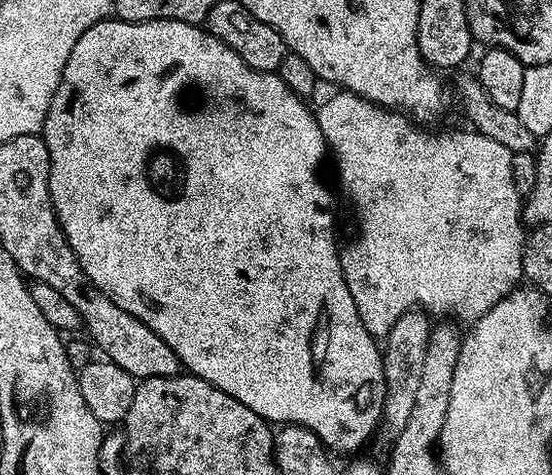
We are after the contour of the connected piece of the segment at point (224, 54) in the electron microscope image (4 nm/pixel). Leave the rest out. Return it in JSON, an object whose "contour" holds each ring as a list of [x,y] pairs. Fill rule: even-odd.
{"contour":[[[157,18],[151,22],[103,20],[92,24],[92,28],[88,28],[88,32],[84,32],[84,36],[80,36],[80,40],[76,40],[76,48],[72,48],[72,56],[68,56],[68,64],[64,64],[64,72],[60,76],[56,96],[52,96],[52,104],[48,108],[48,116],[42,125],[41,136],[46,141],[50,157],[50,199],[54,205],[54,215],[58,217],[60,228],[64,232],[80,268],[86,274],[87,280],[96,288],[100,288],[100,292],[104,292],[104,296],[108,296],[108,300],[120,304],[120,308],[124,308],[124,312],[136,316],[136,320],[140,320],[140,324],[148,324],[148,328],[152,328],[152,332],[156,332],[156,336],[160,336],[160,340],[164,340],[164,344],[168,344],[168,348],[172,348],[179,363],[189,373],[195,374],[200,380],[204,380],[216,388],[220,388],[220,392],[228,392],[228,396],[232,396],[232,400],[240,400],[240,404],[244,404],[244,408],[252,408],[252,412],[256,412],[256,416],[266,419],[267,422],[303,426],[322,441],[322,445],[326,447],[327,451],[333,452],[335,455],[337,455],[336,453],[350,454],[353,450],[360,449],[373,436],[374,429],[377,426],[379,429],[382,422],[382,405],[386,399],[382,352],[374,335],[368,332],[368,328],[364,328],[364,320],[360,320],[360,312],[356,312],[356,300],[352,300],[352,292],[348,292],[348,284],[344,280],[340,245],[338,246],[337,240],[334,239],[334,198],[330,195],[329,188],[318,179],[318,169],[322,166],[322,157],[328,154],[328,147],[320,132],[320,124],[315,111],[311,107],[309,110],[306,106],[309,105],[303,99],[298,98],[296,92],[292,92],[292,88],[288,88],[288,84],[284,84],[284,80],[278,78],[277,73],[269,70],[257,70],[244,64],[244,60],[240,60],[240,56],[236,56],[236,52],[232,52],[232,48],[228,48],[228,44],[216,40],[216,36],[212,36],[201,25],[193,26],[180,20],[164,20],[163,18]]]}

